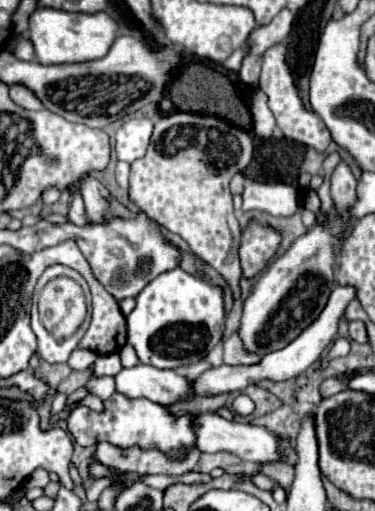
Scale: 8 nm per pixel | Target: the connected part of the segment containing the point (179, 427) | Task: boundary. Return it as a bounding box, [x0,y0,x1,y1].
[68,393,196,459]

